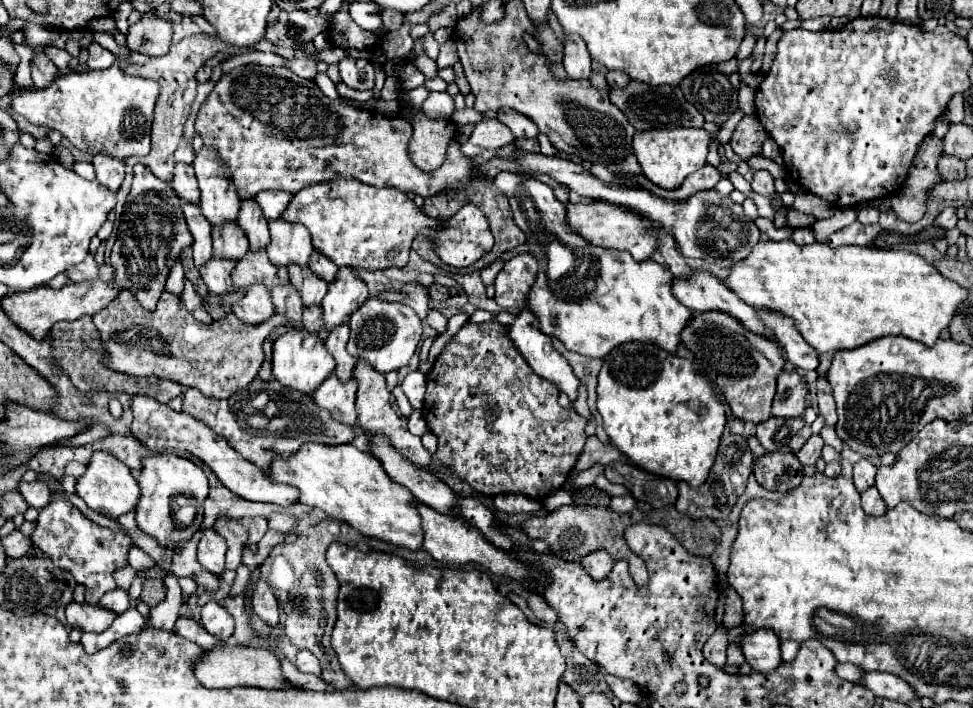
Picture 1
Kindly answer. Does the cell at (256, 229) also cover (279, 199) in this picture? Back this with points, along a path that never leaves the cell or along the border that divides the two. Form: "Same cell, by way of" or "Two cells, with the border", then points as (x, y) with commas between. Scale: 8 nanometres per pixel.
Two cells, with the border (255, 197), (255, 199), (257, 199), (258, 201), (258, 204), (260, 204), (260, 206), (262, 207), (264, 216), (268, 219)

